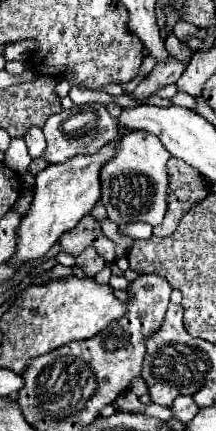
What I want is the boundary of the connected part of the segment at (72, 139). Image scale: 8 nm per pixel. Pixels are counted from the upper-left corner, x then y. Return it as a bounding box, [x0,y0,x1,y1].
[44,104,118,164]

